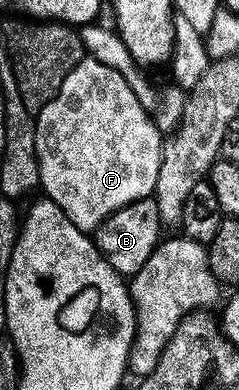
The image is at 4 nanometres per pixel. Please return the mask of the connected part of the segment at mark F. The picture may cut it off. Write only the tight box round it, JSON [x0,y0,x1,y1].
[34,57,162,233]

